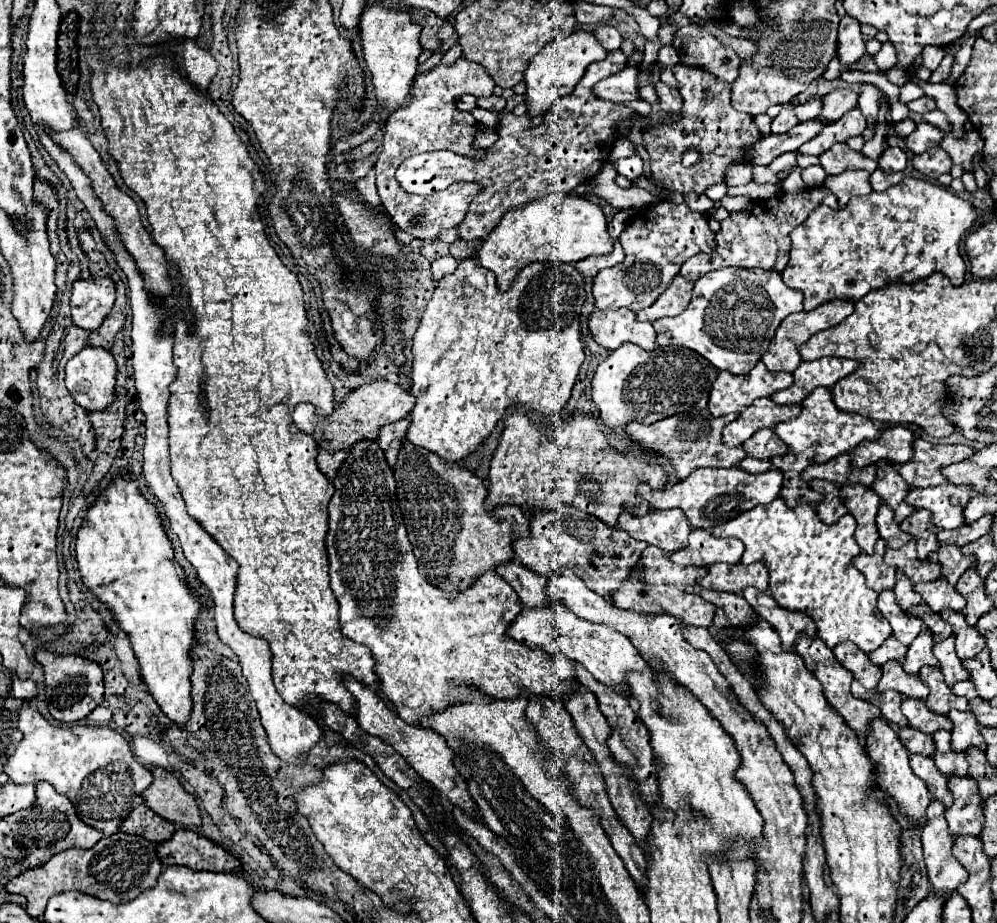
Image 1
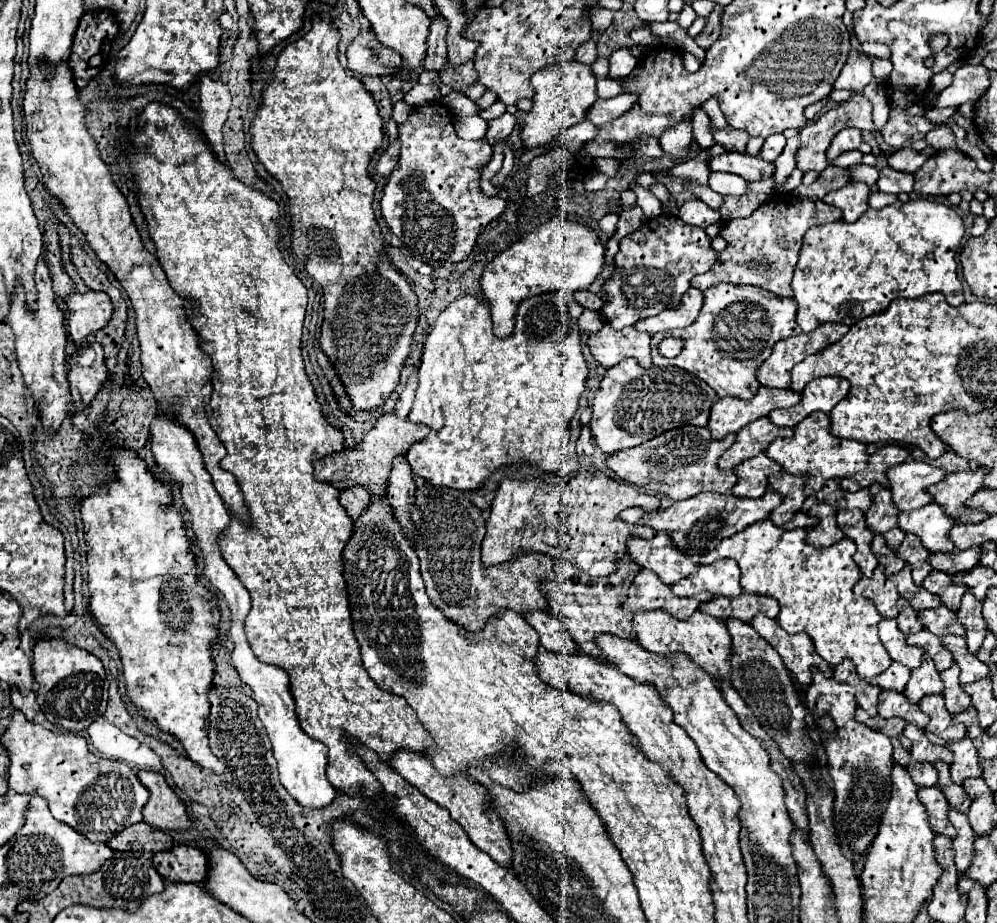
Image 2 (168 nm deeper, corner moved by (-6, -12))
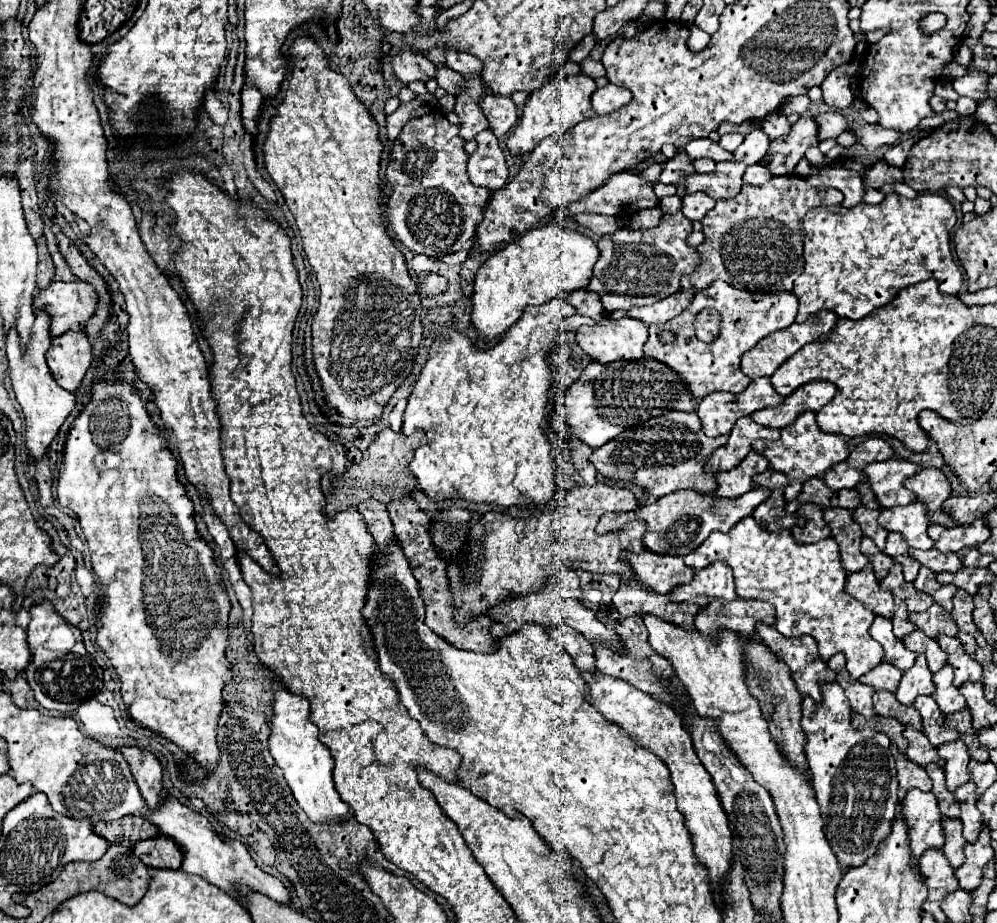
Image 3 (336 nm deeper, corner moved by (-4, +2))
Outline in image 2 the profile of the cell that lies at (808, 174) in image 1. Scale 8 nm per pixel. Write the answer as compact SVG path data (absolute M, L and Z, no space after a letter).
M854 96L854 98L850 98L850 100L846 100L846 102L840 102L840 104L836 104L834 108L830 108L828 112L824 112L820 118L816 118L812 124L808 122L802 130L800 130L800 138L802 138L802 144L800 144L800 148L798 148L798 152L796 152L796 166L802 170L802 172L810 172L810 170L814 170L814 172L824 172L824 168L830 164L828 160L826 160L826 148L830 146L830 142L832 142L832 138L840 132L840 130L844 130L844 128L848 128L848 126L854 126L854 128L860 128L860 130L870 130L872 128L872 104L864 98L864 96Z

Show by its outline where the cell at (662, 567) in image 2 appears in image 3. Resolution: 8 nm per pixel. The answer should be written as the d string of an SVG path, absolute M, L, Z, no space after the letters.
M644 550L642 554L626 552L626 562L632 566L634 576L642 580L652 592L670 594L680 584L690 584L694 570L686 568L680 556L660 556Z

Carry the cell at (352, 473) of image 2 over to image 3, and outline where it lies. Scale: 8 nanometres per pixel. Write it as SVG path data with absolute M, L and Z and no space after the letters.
M390 428L382 430L378 438L370 444L370 448L364 452L364 458L360 464L348 466L346 474L342 476L334 476L334 474L322 476L322 492L326 496L326 514L334 516L336 512L342 512L346 508L358 508L358 504L368 498L376 498L384 504L390 504L390 500L396 500L398 496L412 494L416 490L418 480L410 472L410 460L414 458L414 450L422 444L426 444L426 436L422 436L422 432L416 432L412 438L406 438L402 432L396 434Z

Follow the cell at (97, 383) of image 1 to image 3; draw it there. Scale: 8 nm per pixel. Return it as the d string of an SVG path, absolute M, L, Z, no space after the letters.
M82 330L52 338L46 362L54 380L68 392L76 392L92 362L92 348Z

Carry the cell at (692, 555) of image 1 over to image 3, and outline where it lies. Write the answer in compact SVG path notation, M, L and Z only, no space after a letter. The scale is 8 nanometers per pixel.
M712 564L704 570L694 572L694 580L686 586L678 586L672 590L670 600L674 602L688 602L694 596L708 596L708 598L722 598L726 602L736 598L734 590L734 576L726 564Z

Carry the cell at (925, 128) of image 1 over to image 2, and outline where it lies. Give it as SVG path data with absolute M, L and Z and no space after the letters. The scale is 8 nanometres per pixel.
M902 148L902 150L896 150L888 156L888 164L894 168L894 170L902 170L902 172L916 172L930 156L934 154L932 148L926 148L926 150L912 150L912 148Z

